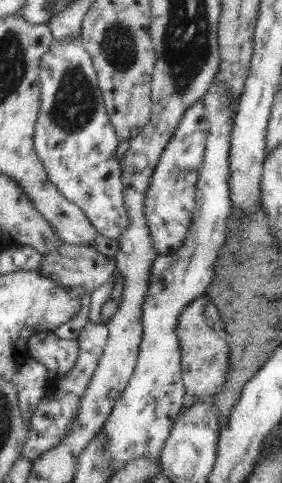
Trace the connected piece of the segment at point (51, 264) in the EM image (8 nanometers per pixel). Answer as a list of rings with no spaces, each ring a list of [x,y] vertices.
[[[60,244],[54,251],[43,254],[40,275],[50,276],[52,281],[63,283],[65,287],[71,287],[71,291],[80,297],[90,296],[103,283],[111,279],[117,272],[117,264],[114,257],[102,255],[94,246],[74,244]]]

